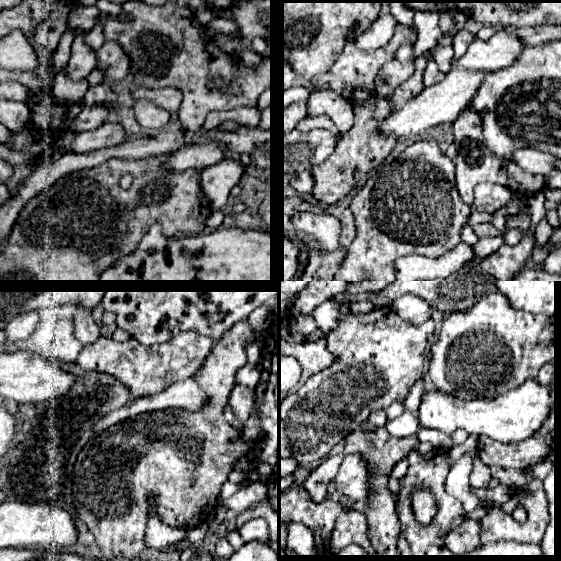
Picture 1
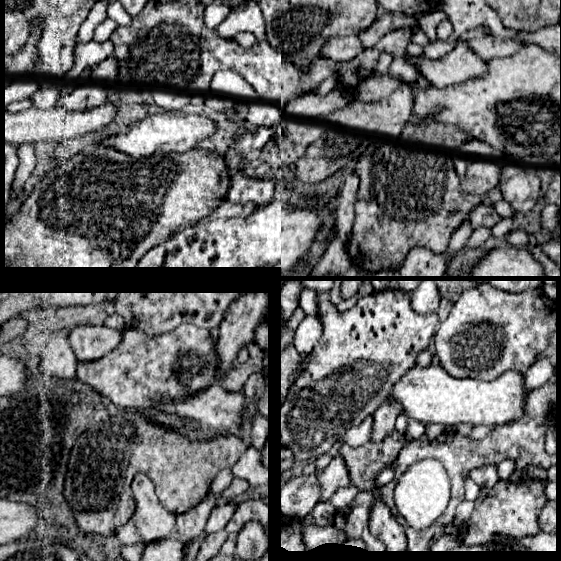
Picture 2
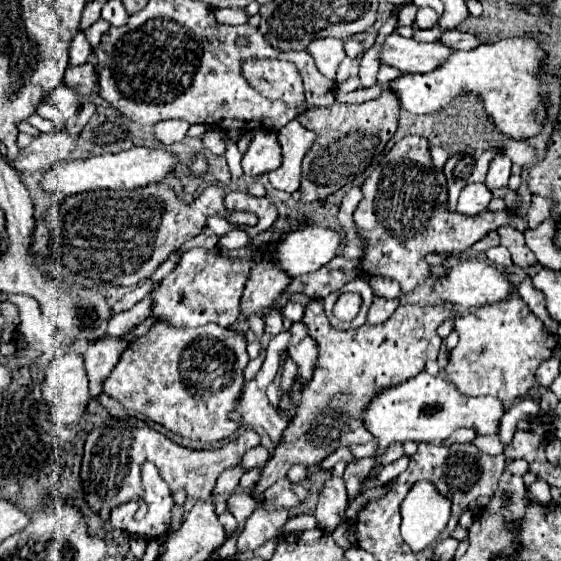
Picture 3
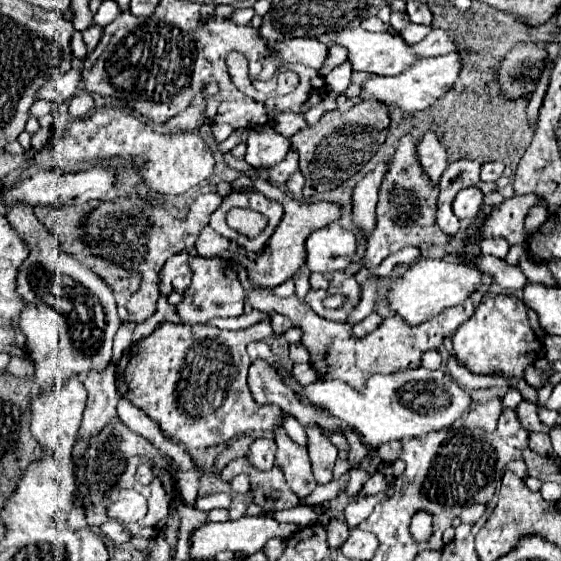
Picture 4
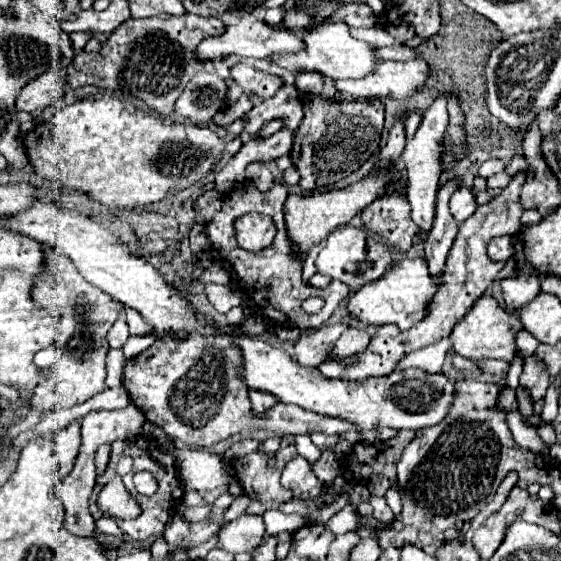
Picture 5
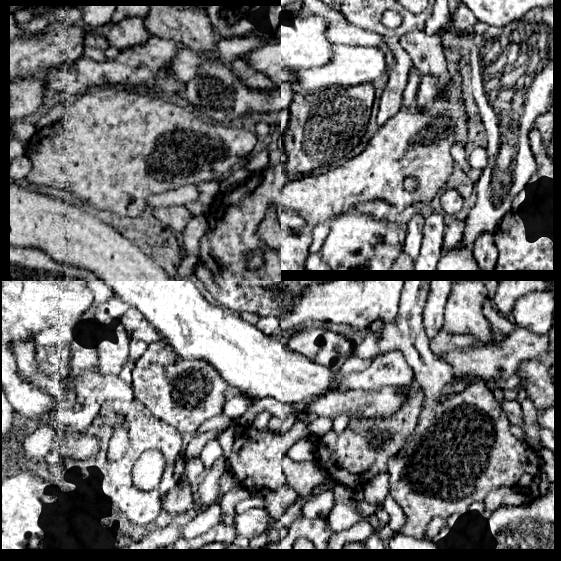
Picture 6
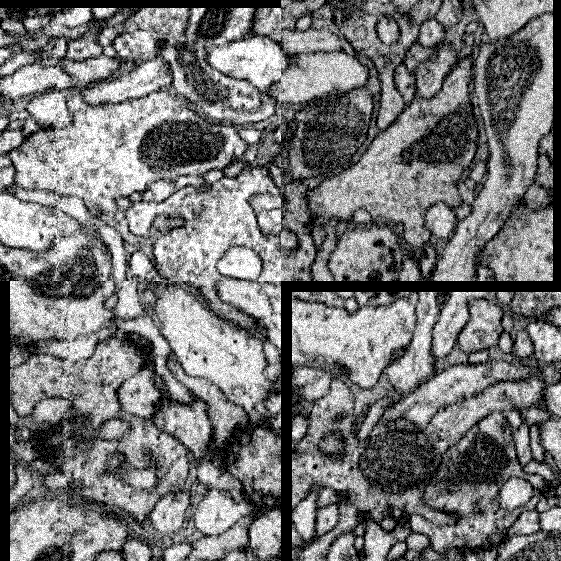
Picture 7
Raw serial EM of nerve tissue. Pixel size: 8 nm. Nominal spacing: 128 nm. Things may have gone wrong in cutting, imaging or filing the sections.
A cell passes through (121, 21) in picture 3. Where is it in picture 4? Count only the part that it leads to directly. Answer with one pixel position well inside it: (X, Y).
(110, 11)

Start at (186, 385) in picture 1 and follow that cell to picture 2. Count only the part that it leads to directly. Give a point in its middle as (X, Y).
(218, 410)

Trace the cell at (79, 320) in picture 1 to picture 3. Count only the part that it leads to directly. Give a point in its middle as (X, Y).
(102, 355)

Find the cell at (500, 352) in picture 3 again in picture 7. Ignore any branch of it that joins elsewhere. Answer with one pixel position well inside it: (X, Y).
(484, 332)

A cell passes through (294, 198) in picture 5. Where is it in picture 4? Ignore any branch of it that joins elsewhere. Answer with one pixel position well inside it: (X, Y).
(283, 256)

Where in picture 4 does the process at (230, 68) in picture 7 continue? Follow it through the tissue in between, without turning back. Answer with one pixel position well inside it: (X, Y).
(384, 54)

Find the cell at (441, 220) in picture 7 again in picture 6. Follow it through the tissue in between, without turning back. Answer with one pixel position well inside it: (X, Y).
(453, 202)

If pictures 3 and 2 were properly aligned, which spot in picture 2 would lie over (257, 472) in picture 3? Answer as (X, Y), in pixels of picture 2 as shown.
(244, 480)

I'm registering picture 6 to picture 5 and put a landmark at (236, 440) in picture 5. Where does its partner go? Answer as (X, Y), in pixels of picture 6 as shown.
(237, 428)

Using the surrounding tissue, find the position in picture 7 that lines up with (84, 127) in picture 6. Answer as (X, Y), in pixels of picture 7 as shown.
(74, 130)

